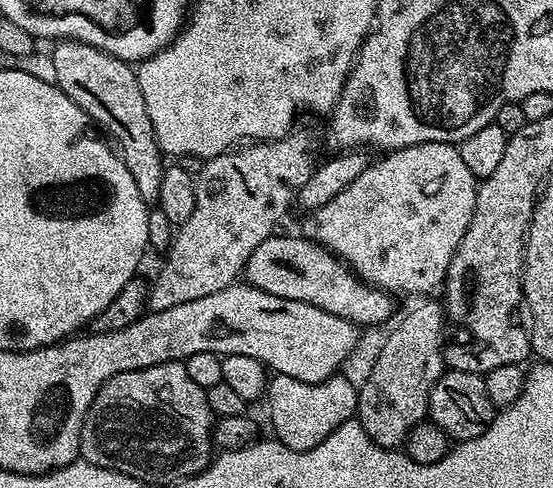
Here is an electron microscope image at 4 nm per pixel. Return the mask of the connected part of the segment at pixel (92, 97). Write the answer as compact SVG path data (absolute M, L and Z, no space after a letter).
M61 40L50 53L57 74L56 87L61 88L87 114L93 125L101 124L109 132L107 135L114 141L124 165L134 177L138 194L142 194L144 200L155 202L162 187L166 160L154 138L150 114L146 114L142 90L138 90L135 67L127 60L119 60L77 40Z

